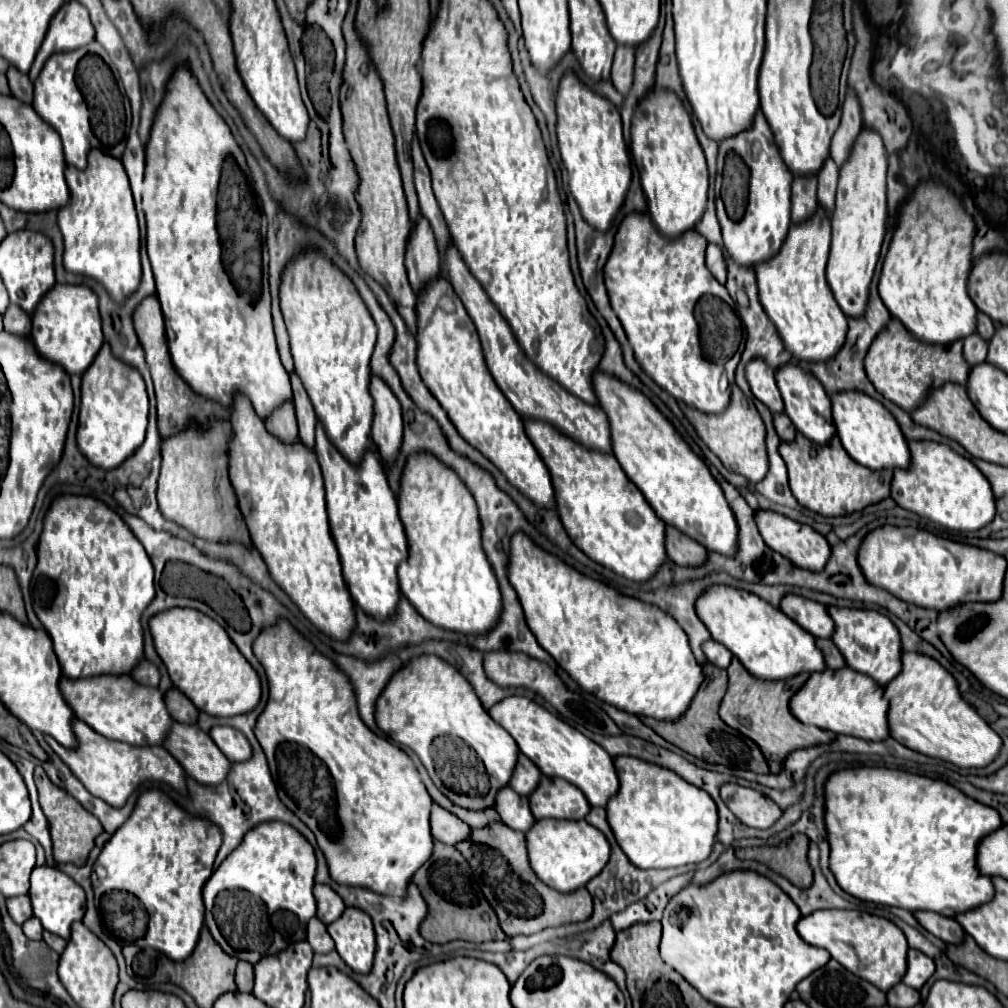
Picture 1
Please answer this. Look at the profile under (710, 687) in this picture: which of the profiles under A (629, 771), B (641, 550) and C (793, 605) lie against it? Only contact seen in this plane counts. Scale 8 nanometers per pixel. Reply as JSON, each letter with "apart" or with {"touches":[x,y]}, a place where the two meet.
{"A":"apart","B":"apart","C":"apart"}

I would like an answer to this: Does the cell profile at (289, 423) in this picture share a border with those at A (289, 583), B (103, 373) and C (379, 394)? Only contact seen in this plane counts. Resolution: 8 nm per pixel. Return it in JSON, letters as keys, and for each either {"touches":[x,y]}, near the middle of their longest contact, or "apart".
{"A":{"touches":[275,436]},"B":"apart","C":"apart"}

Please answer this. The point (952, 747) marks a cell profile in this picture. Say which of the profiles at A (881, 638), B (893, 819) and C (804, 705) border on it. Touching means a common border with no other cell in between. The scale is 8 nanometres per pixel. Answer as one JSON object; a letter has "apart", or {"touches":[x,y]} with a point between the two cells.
{"A":{"touches":[900,669]},"B":"apart","C":{"touches":[887,711]}}

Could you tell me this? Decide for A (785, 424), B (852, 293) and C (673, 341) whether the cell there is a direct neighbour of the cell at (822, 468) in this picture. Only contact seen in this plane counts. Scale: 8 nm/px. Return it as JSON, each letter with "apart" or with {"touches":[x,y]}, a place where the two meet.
{"A":{"touches":[790,440]},"B":"apart","C":"apart"}

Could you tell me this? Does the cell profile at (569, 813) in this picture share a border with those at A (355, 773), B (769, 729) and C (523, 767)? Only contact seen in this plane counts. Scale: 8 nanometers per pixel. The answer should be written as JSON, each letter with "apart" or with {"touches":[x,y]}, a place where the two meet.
{"A":"apart","B":"apart","C":{"touches":[535,786]}}

